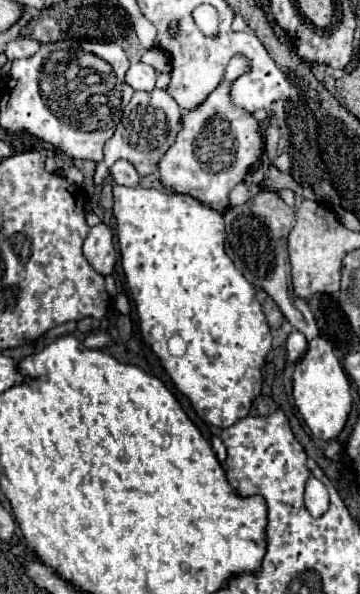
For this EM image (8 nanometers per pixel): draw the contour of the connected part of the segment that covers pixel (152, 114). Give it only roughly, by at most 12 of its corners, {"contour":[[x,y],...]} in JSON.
{"contour":[[166,90],[136,92],[104,144],[94,184],[116,160],[152,174],[180,108]]}

